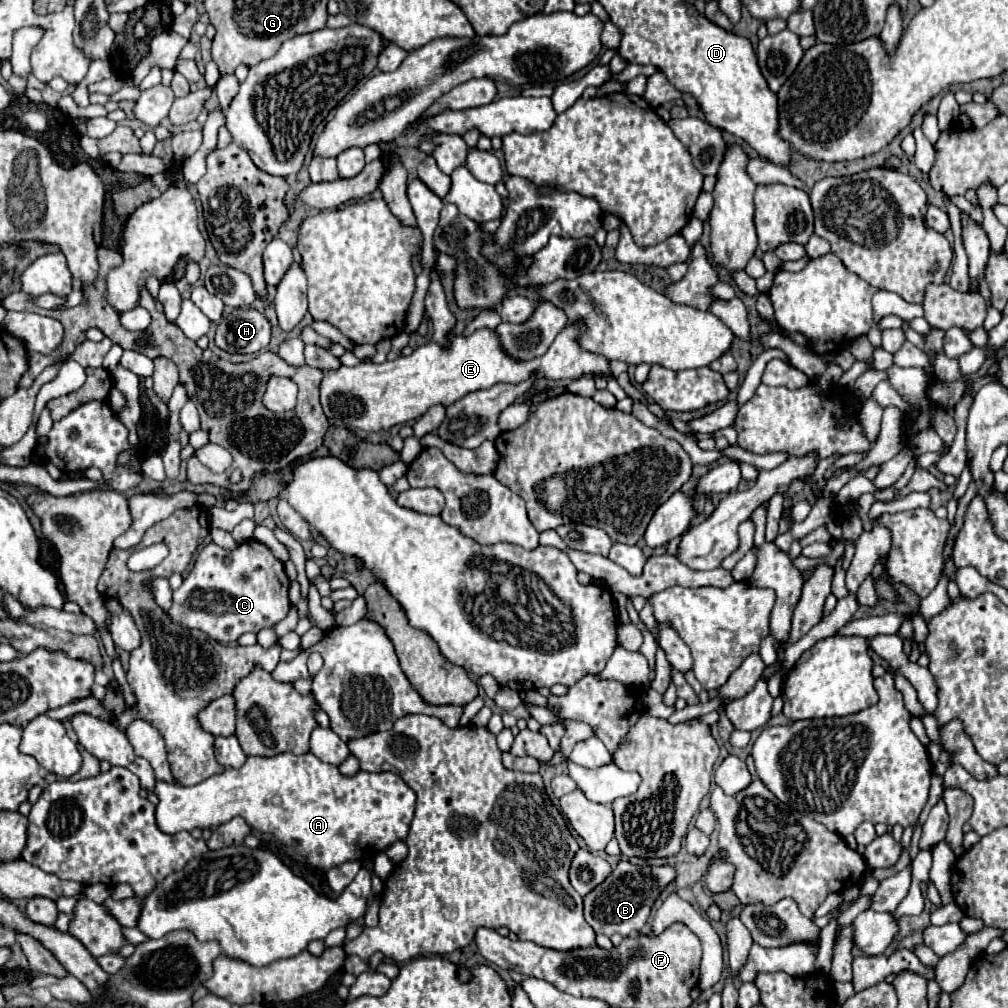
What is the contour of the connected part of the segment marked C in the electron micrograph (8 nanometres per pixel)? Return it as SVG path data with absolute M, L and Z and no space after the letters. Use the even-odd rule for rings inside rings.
M256 540L242 542L234 550L226 550L214 542L206 544L182 586L174 592L174 606L168 616L184 628L198 628L210 638L230 644L244 632L258 632L286 618L290 610L290 580L284 564Z

